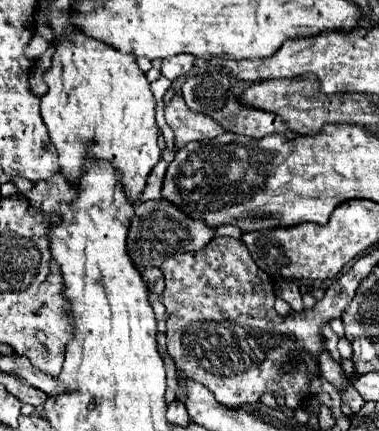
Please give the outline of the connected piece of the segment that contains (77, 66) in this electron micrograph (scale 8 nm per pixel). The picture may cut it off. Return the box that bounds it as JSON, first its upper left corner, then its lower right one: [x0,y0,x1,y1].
[41,27,161,199]

